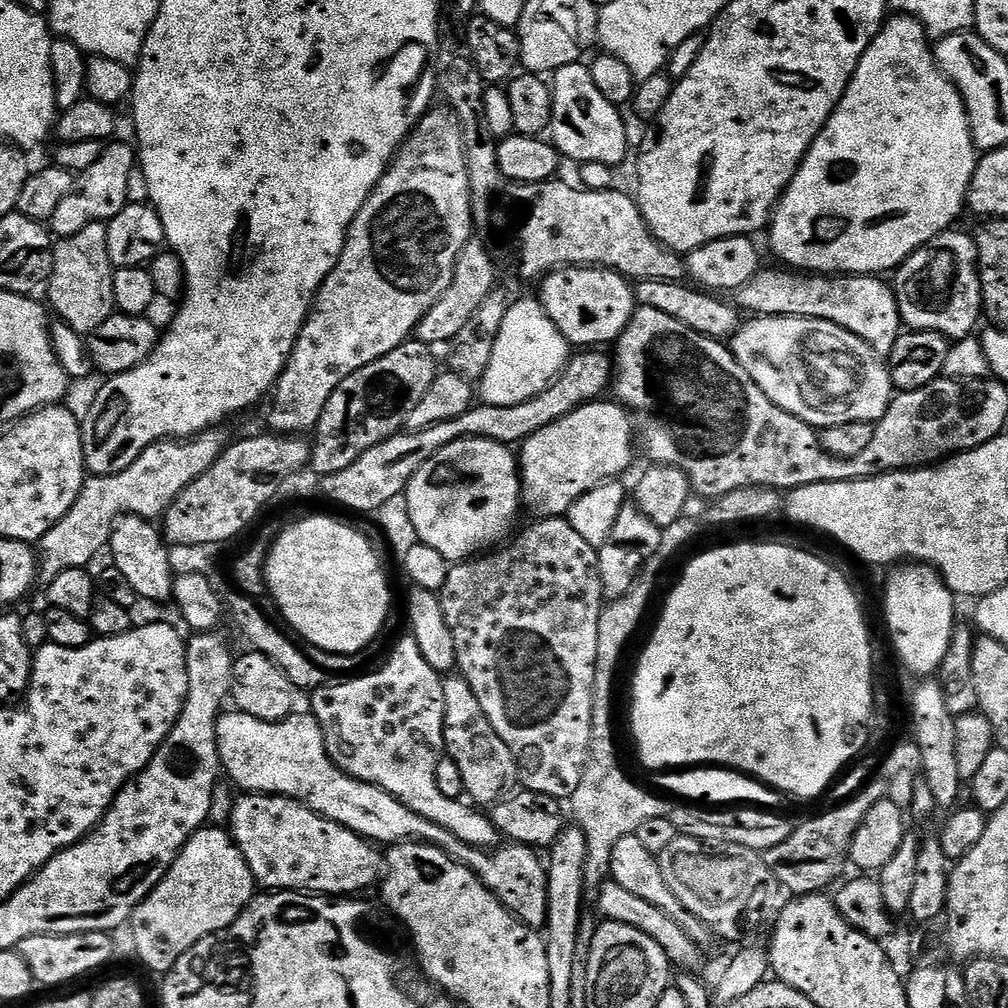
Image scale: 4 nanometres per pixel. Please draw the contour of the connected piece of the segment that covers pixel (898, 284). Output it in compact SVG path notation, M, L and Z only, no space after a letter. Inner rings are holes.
M949 230L926 242L914 254L904 259L895 269L894 291L900 311L900 322L905 329L914 332L937 332L950 342L966 340L973 335L976 323L982 320L984 299L980 289L980 269L976 266L976 242L971 235Z

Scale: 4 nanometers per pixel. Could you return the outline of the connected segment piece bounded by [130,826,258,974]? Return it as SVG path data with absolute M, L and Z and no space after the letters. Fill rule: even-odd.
M205 826L194 833L184 843L184 848L176 856L170 870L158 882L156 889L132 911L130 929L132 928L132 944L136 947L136 956L152 972L167 974L199 940L207 936L216 936L220 931L231 929L232 923L238 919L245 906L254 899L258 885L246 858L242 858L240 848L223 827Z

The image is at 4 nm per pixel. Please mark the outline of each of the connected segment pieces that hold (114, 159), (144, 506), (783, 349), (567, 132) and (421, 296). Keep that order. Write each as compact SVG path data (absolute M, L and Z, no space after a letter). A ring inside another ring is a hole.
M109 143L101 151L98 162L94 162L94 166L90 166L85 172L79 173L72 192L66 194L66 198L62 198L62 206L54 210L50 221L53 237L73 236L86 226L113 220L130 203L128 191L132 188L132 171L135 173L138 168L138 152L131 143L116 143Z
M209 430L185 440L151 444L126 470L109 476L89 475L70 510L38 542L38 576L47 582L62 570L88 568L91 560L112 543L114 526L124 516L159 521L192 482L202 478L223 454L226 439L220 430Z
M756 316L741 323L730 337L730 347L742 370L754 378L774 406L802 418L817 430L850 422L872 424L884 417L894 395L887 363L862 338L834 322L805 316Z
M577 62L562 66L550 80L552 89L552 126L550 129L550 140L561 157L576 160L577 165L586 162L602 162L619 166L628 156L628 132L624 129L624 120L620 117L621 109L615 104L606 102L606 97L594 86L594 78L590 78L588 64Z
M433 106L425 112L423 118L416 123L415 128L408 135L408 139L401 144L400 149L396 152L396 157L392 159L391 164L384 171L384 176L374 186L370 198L366 198L362 210L358 210L354 222L348 228L348 237L344 243L342 254L338 258L334 270L322 282L320 291L316 293L316 301L312 303L308 320L302 326L288 364L282 370L280 379L276 381L275 389L271 393L272 409L268 412L268 424L272 428L269 429L281 436L303 437L305 434L311 433L315 429L316 423L322 418L322 410L326 410L326 402L330 398L330 394L334 394L334 390L338 390L338 386L342 386L342 382L346 382L346 378L350 378L350 374L362 370L362 366L370 366L370 362L378 362L378 358L390 354L390 350L413 339L418 322L422 322L422 318L428 313L430 306L434 306L434 302L438 302L438 298L442 298L446 286L450 286L460 251L467 246L469 240L473 239L474 232L472 231L474 231L472 199L466 174L466 154L462 154L462 126L458 126L458 118L447 106Z

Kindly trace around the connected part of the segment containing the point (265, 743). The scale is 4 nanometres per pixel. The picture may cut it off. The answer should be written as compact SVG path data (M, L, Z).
M239 710L231 711L225 711L221 715L216 727L216 737L218 738L218 750L223 771L233 780L231 783L237 789L240 787L241 793L261 792L263 796L285 796L291 800L297 800L300 804L317 812L319 816L346 826L350 831L356 832L376 846L381 846L380 844L391 846L409 842L432 844L435 848L441 848L446 855L457 860L459 864L466 865L511 910L516 919L521 920L523 924L533 930L545 927L548 918L548 877L541 857L539 860L536 857L539 855L533 849L523 846L500 846L492 851L470 846L466 842L454 838L454 834L450 834L450 830L422 818L422 814L414 814L414 810L410 810L405 804L398 802L386 790L356 780L350 774L346 774L330 758L320 723L311 714L305 714L305 716L293 714L284 720L270 722L263 721L262 718L251 717L250 714Z

